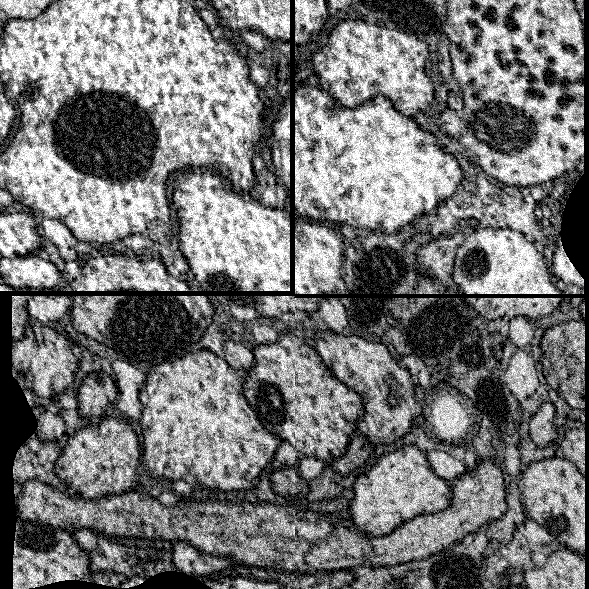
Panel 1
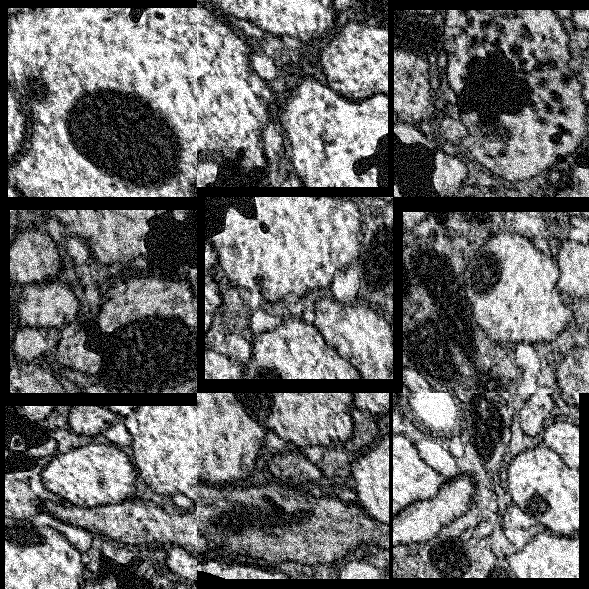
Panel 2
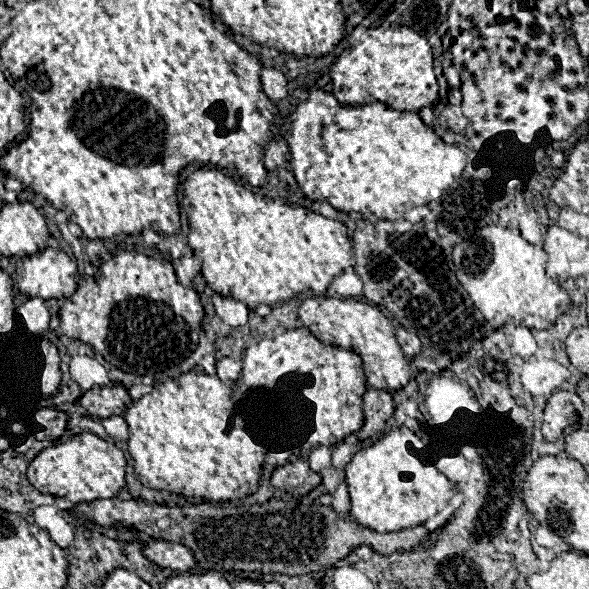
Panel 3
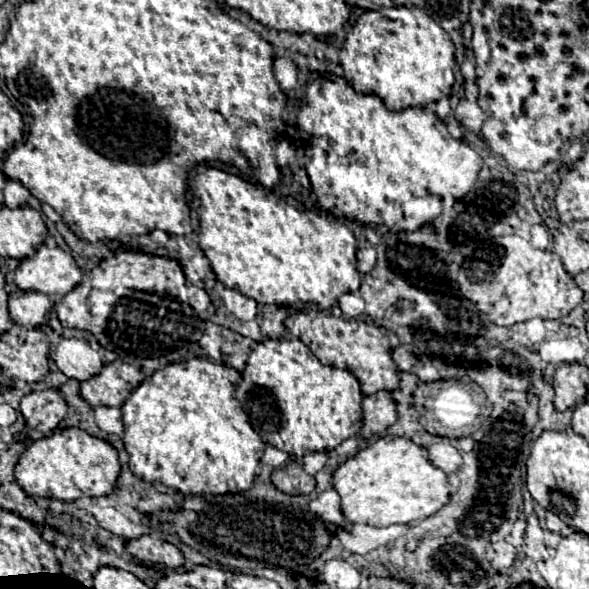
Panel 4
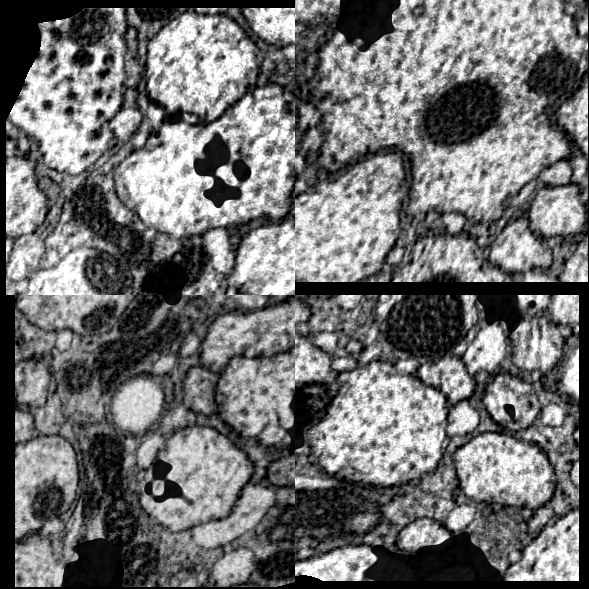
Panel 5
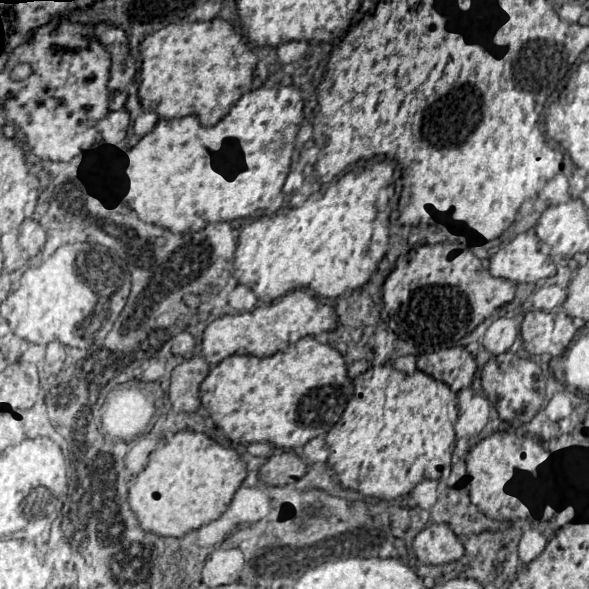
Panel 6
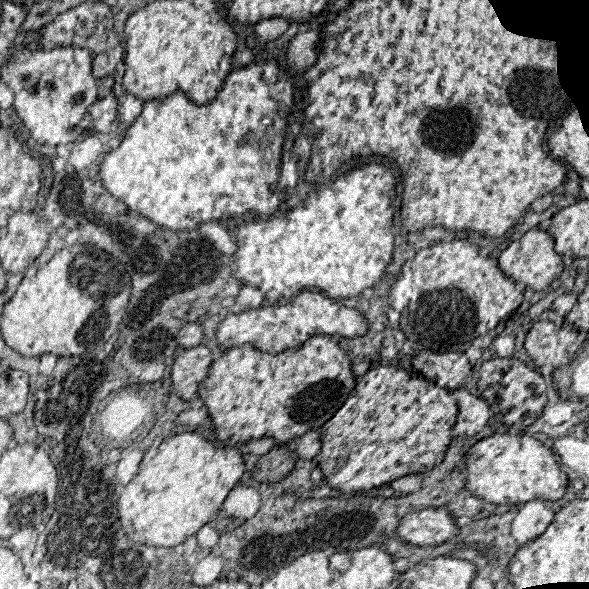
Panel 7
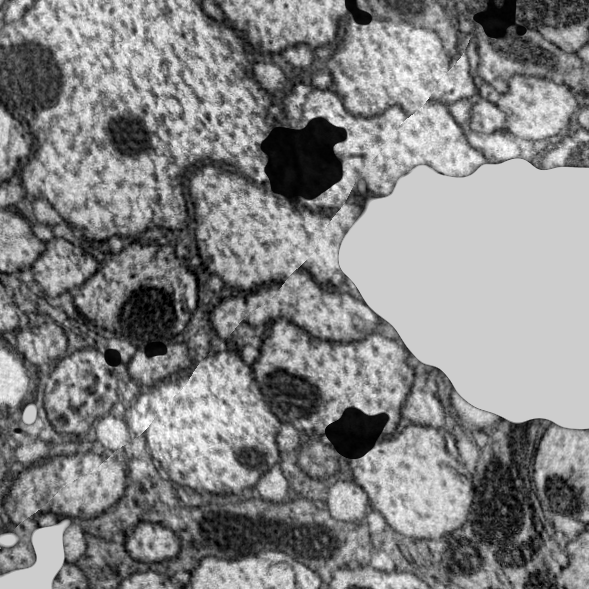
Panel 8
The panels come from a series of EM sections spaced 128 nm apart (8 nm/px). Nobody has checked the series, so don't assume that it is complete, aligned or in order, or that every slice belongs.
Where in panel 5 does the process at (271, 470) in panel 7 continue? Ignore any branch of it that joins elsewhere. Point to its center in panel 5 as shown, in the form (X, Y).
(290, 470)

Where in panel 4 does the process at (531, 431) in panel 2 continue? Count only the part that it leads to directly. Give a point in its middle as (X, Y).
(575, 383)

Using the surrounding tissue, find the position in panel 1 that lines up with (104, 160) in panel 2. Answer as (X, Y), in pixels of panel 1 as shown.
(85, 156)

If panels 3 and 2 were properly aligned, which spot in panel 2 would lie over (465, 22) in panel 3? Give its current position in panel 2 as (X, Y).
(463, 39)

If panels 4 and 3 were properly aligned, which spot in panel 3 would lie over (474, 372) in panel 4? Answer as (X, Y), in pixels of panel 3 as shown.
(470, 377)

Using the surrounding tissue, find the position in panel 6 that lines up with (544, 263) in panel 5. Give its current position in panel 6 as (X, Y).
(553, 277)

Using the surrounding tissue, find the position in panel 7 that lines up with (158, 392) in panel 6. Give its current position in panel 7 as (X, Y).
(160, 393)

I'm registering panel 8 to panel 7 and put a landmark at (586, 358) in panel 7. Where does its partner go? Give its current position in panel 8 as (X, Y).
(3, 360)

